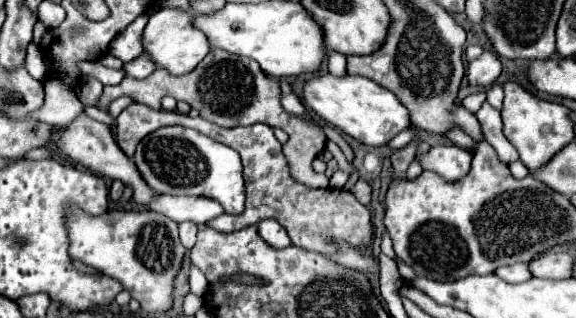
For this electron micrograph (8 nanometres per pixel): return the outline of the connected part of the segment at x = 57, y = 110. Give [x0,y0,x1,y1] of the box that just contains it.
[28,77,84,127]

